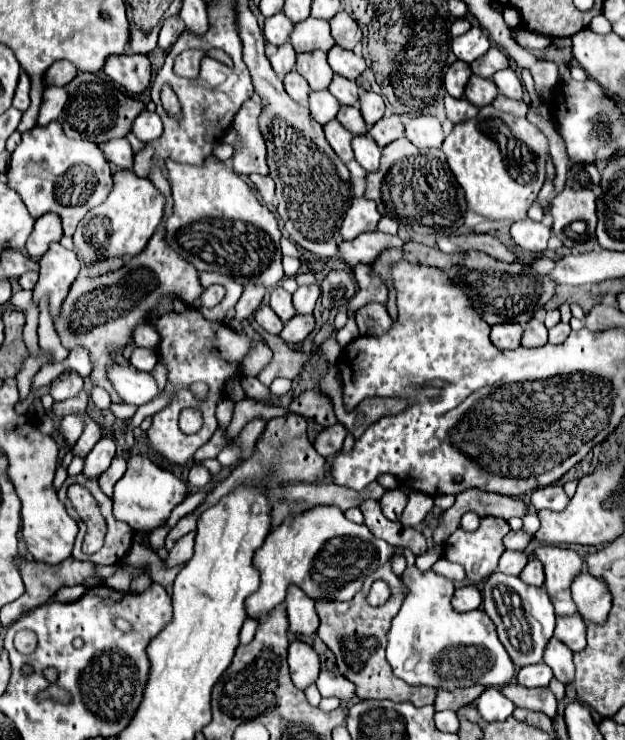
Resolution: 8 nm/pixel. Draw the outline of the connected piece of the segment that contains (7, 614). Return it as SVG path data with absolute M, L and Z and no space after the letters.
M73 557L65 559L59 565L45 565L45 563L37 563L37 561L23 561L23 559L19 559L19 571L21 571L21 577L23 577L23 583L25 583L25 593L17 601L13 601L13 603L3 607L3 611L1 611L1 625L3 627L13 623L13 621L17 621L27 611L31 611L31 609L51 601L53 595L57 593L57 589L61 589L65 585L67 587L71 587L71 585L85 585L87 579L97 579L99 583L105 581L97 573L97 565L95 563L91 563L91 561L75 561Z

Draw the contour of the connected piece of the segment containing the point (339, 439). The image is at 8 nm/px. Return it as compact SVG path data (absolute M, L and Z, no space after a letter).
M335 423L333 427L327 427L325 431L321 431L321 433L317 435L317 439L315 439L315 449L317 449L319 455L331 457L331 455L335 455L335 453L341 451L345 437L347 437L345 427L343 427L341 423Z

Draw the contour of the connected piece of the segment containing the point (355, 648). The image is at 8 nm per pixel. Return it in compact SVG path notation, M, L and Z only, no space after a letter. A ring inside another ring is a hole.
M389 559L385 565L381 565L373 575L369 575L363 583L363 589L351 599L351 601L327 601L321 599L315 603L317 615L321 619L317 635L323 639L323 643L335 653L337 667L343 677L347 677L355 685L355 695L359 699L391 699L391 701L411 701L417 707L433 705L435 701L435 687L425 685L409 685L403 679L395 677L391 671L391 665L385 659L385 647L387 647L387 629L391 627L391 619L397 615L405 595L401 593L401 581L393 573ZM383 579L391 585L391 597L381 607L367 605L365 597L369 593L369 587L373 581Z

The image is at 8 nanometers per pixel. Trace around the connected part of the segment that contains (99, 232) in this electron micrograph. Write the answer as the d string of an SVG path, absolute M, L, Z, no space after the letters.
M117 171L113 175L113 189L107 195L107 199L87 211L87 215L79 221L77 231L73 235L79 259L83 261L97 261L103 257L115 257L115 255L139 255L145 247L151 235L155 233L157 225L163 219L165 209L165 197L157 191L157 187L145 179L135 175L135 171Z

